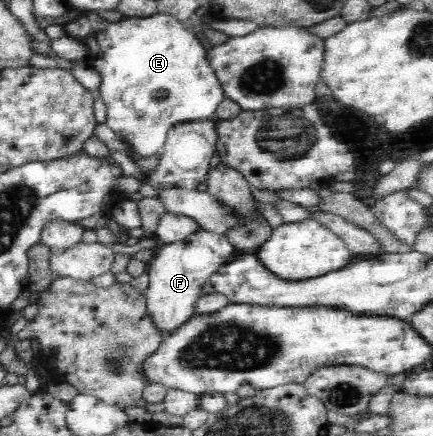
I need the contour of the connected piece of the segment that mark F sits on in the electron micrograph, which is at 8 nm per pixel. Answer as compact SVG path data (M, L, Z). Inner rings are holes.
M201 229L191 232L185 239L177 240L177 243L160 244L149 262L149 287L144 293L145 310L154 329L167 338L185 326L196 315L196 306L203 295L203 285L237 255L239 253L227 236Z

